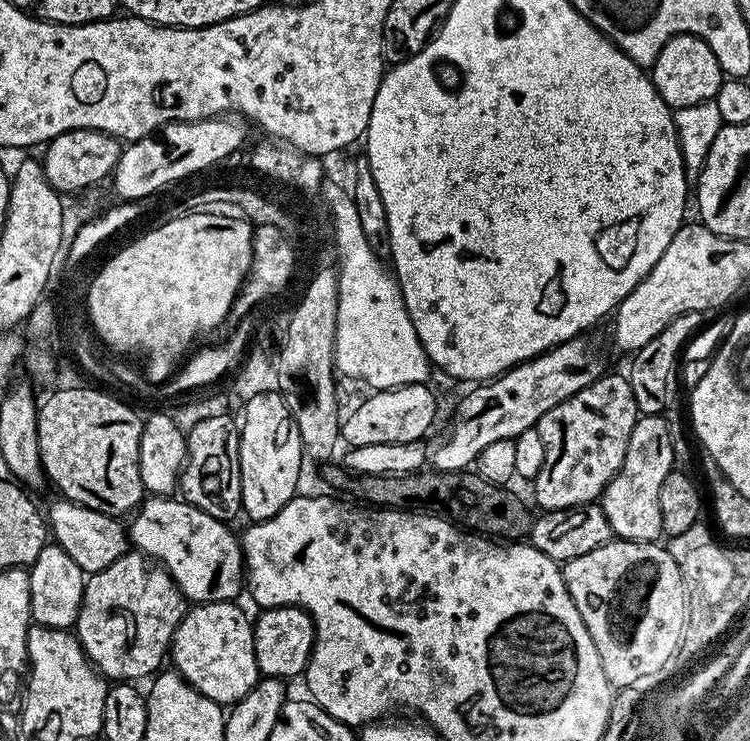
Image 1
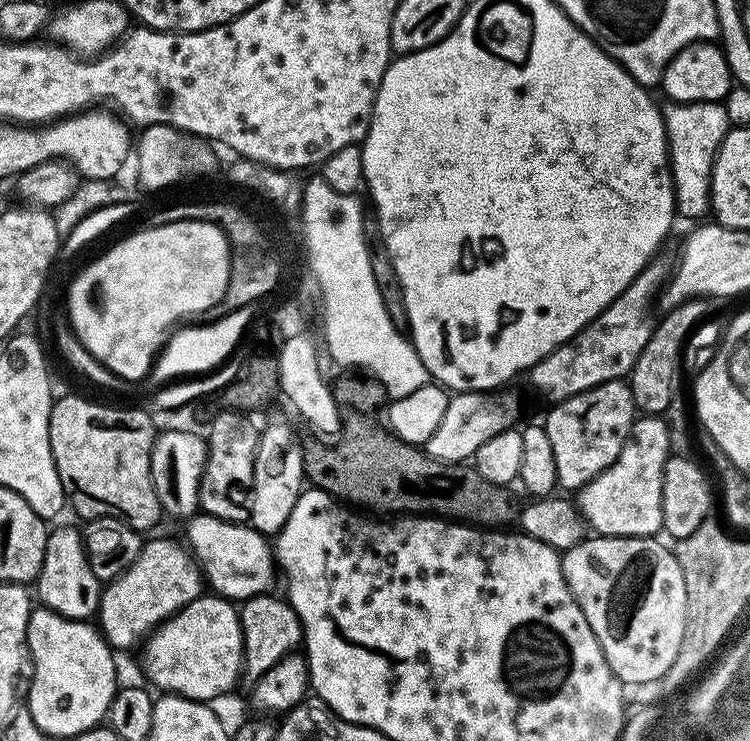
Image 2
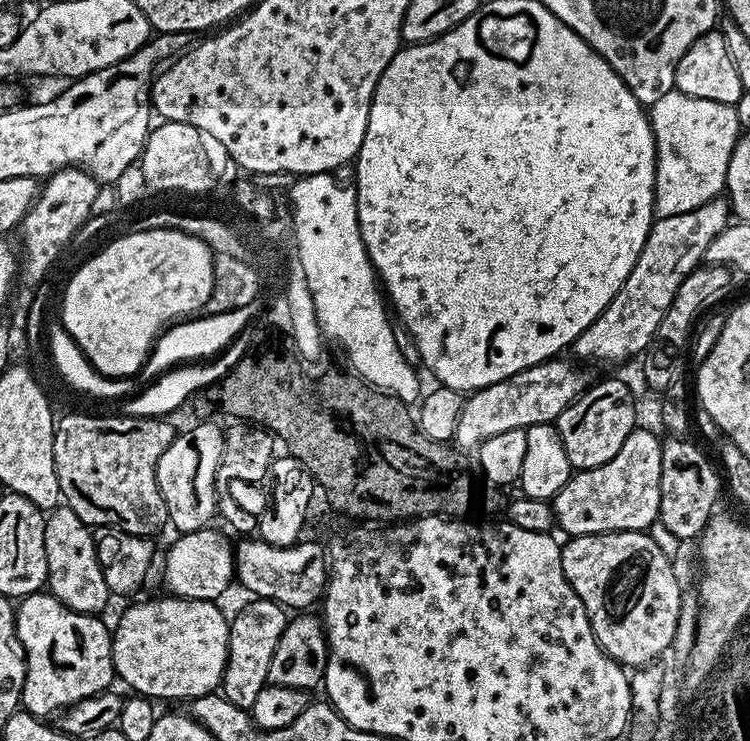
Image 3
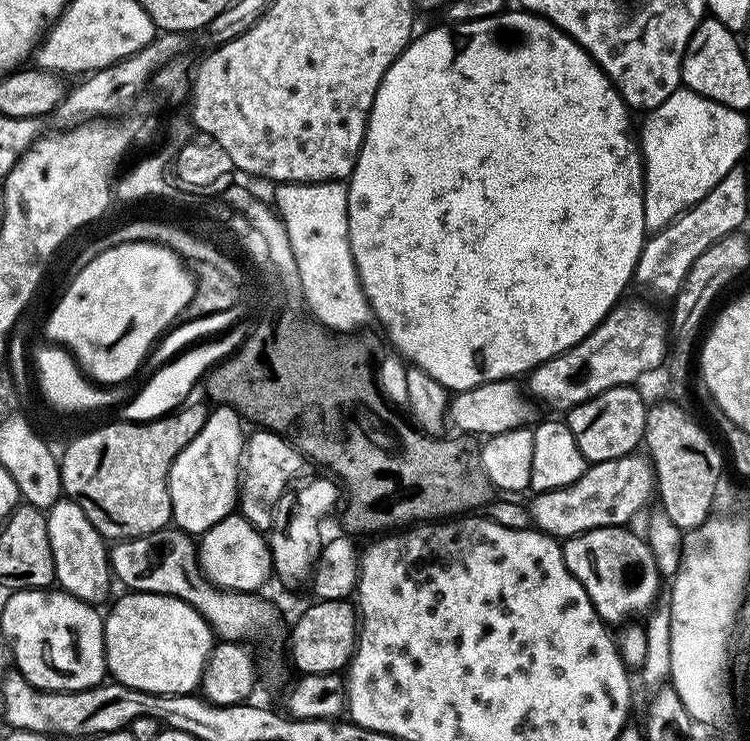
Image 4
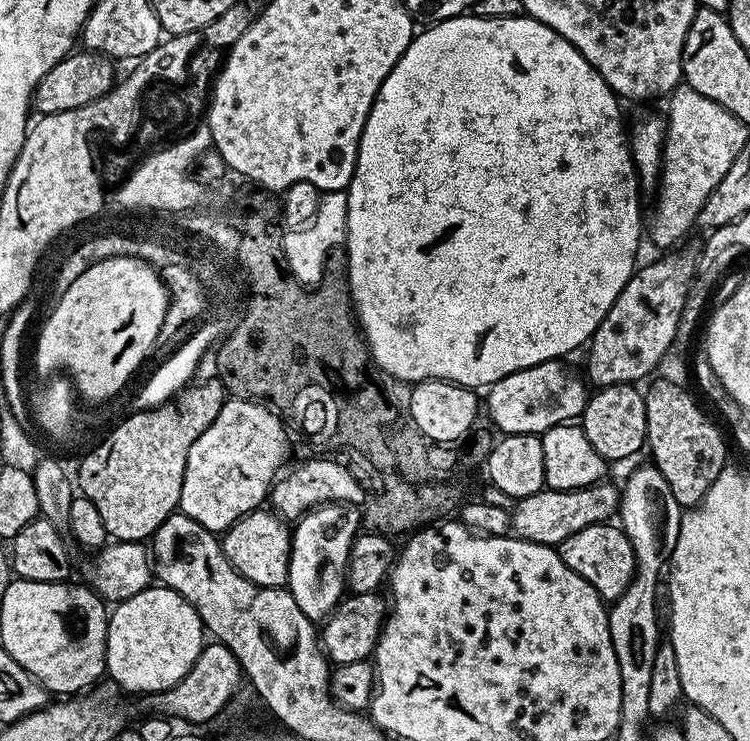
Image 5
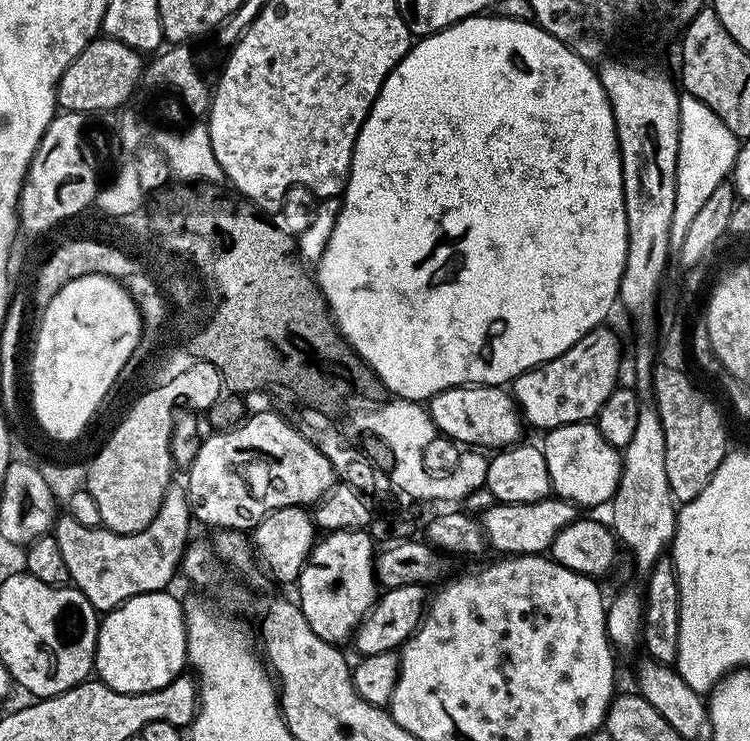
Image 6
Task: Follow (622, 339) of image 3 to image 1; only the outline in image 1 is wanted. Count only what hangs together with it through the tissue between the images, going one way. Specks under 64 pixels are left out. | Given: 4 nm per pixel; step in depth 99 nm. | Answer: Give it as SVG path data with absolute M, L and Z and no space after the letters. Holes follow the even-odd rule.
M584 334L578 335L533 360L514 365L495 380L477 383L473 392L461 398L448 437L433 452L431 449L431 467L438 472L471 469L486 446L491 446L493 442L515 440L526 430L534 428L546 410L554 410L554 406L566 402L566 398L578 394L605 375L604 352L588 338Z

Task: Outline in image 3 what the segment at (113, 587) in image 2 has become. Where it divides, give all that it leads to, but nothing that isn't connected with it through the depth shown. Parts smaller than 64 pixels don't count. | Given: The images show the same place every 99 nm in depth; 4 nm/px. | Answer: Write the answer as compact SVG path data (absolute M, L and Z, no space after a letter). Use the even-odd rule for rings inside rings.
M216 526L200 528L197 532L185 532L164 556L164 584L171 595L181 600L219 601L220 595L234 580L234 544L228 541Z

